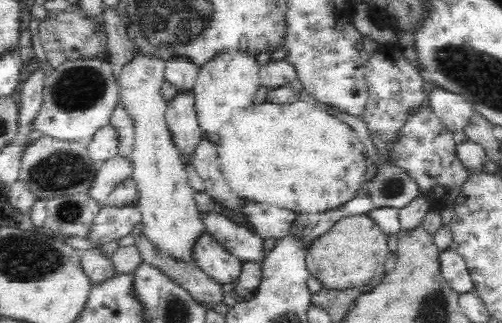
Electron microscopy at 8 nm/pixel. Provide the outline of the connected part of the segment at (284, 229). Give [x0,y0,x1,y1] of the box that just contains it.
[243,202,297,239]

